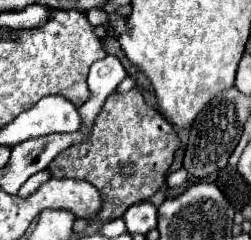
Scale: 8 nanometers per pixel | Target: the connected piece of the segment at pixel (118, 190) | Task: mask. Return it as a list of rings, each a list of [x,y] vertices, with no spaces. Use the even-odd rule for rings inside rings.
[[[129,89],[127,93],[115,91],[103,103],[89,137],[61,151],[49,163],[49,173],[53,179],[85,179],[97,187],[103,205],[101,211],[87,221],[109,221],[121,217],[129,205],[147,201],[159,191],[159,187],[165,183],[165,175],[177,147],[179,139],[175,127],[157,109],[145,103],[139,89]],[[123,161],[133,161],[133,177],[123,177],[119,173]]]

